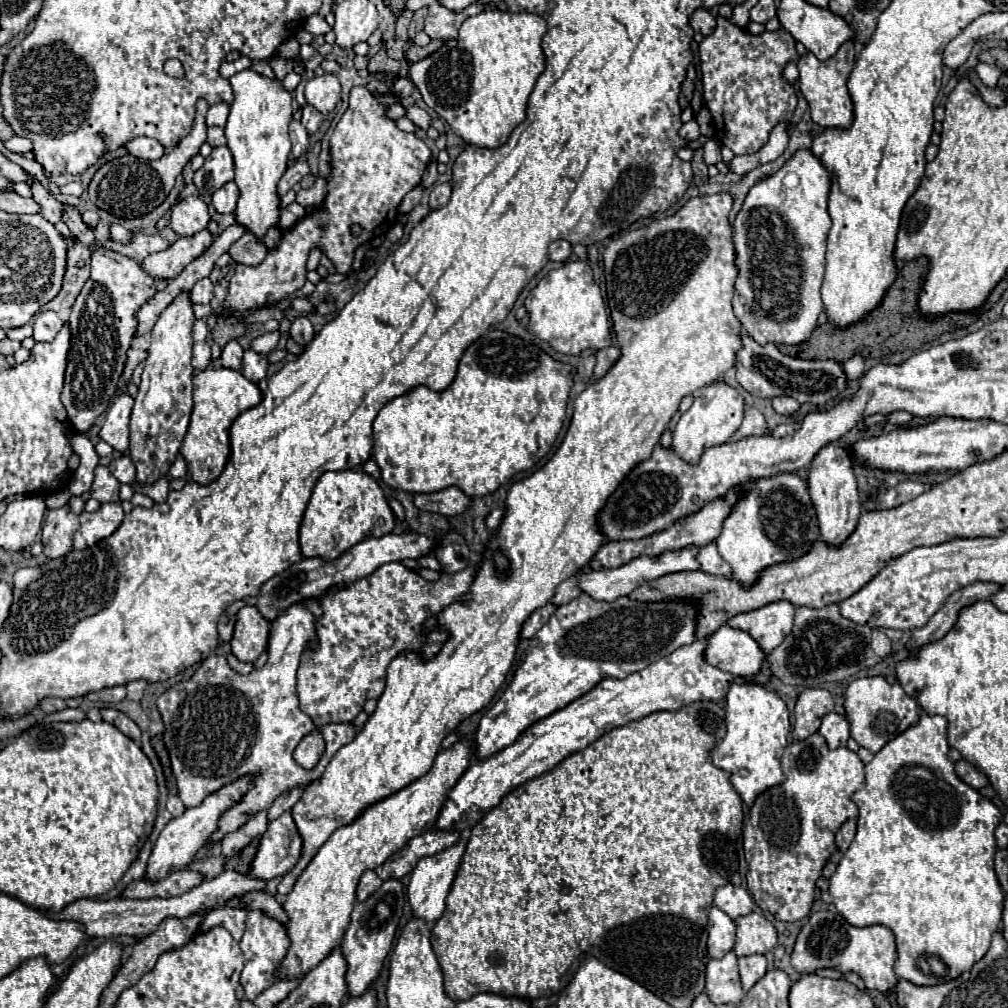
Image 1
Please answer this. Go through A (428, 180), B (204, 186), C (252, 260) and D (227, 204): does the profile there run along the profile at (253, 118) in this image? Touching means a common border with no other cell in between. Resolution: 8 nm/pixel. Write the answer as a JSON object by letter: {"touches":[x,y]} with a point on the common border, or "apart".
{"A":"apart","B":{"touches":[232,161]},"C":{"touches":[255,235]},"D":{"touches":[238,196]}}

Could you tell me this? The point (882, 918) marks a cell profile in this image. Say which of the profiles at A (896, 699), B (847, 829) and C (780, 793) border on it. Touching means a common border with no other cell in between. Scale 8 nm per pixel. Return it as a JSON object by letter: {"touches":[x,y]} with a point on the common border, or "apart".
{"A":{"touches":[898,734]},"B":{"touches":[853,837]},"C":{"touches":[858,790]}}

